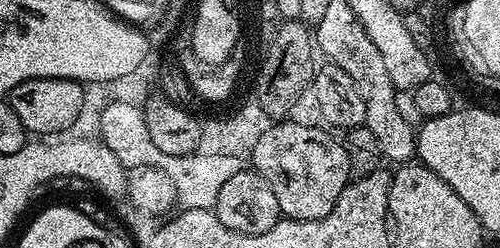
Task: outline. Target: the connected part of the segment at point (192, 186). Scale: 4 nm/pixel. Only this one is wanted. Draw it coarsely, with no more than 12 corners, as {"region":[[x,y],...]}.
{"region":[[108,102],[97,134],[125,168],[169,176],[184,210],[214,211],[233,155],[168,156],[134,102]]}

